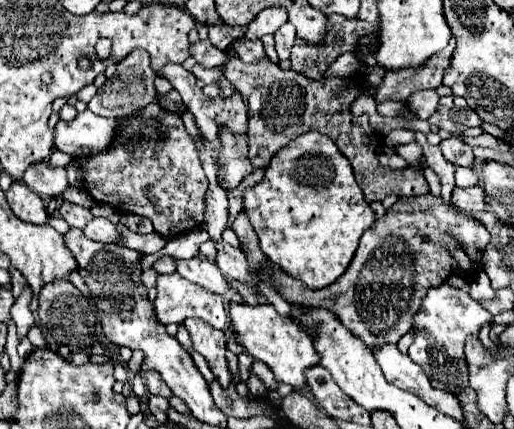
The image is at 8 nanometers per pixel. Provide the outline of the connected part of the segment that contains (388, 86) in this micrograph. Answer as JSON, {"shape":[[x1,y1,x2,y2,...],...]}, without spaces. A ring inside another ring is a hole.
{"shape":[[454,38,448,42,444,50,428,58,420,70,400,70,400,72,386,72,382,84,376,90,376,102,384,100,396,100,396,102,406,102,410,94,416,90,428,90,428,88,438,88,442,84,442,74,450,64,450,56,454,52]]}

